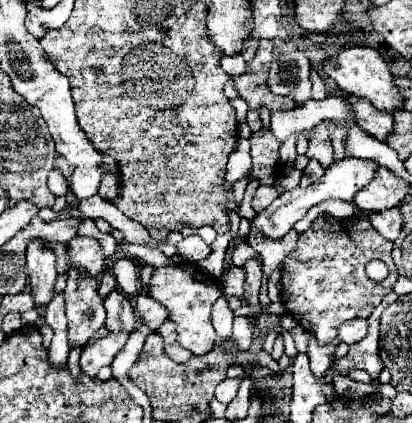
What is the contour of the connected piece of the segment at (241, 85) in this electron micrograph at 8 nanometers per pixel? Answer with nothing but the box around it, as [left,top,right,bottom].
[233,71,295,131]

